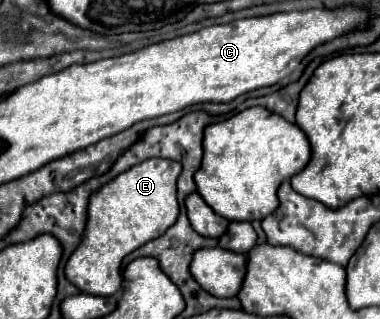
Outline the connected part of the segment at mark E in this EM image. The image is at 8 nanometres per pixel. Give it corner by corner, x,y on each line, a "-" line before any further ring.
150,158
116,176
90,196
88,226
82,244
66,264
66,278
86,294
112,296
122,288
122,260
150,240
160,238
180,214
178,182
180,162

